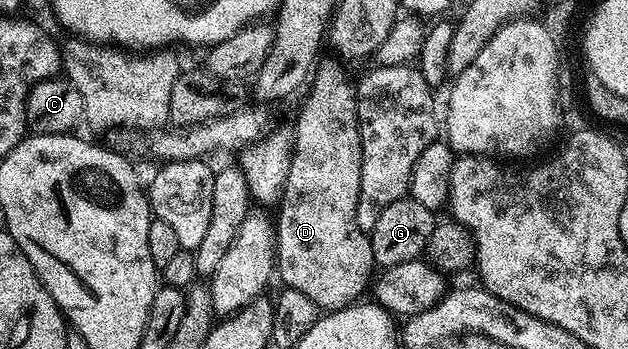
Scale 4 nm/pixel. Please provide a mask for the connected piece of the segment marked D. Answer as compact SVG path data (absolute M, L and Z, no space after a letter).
M321 80L301 110L297 120L297 137L292 137L293 157L276 209L276 275L281 284L299 290L326 313L337 312L356 304L366 295L375 276L373 251L368 235L359 230L357 203L361 189L361 125L357 122L357 98L352 85L328 84Z

